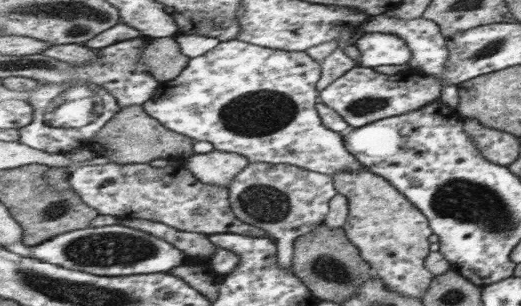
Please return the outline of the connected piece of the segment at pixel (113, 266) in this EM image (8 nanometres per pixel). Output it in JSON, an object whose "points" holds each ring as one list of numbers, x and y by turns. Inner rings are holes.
{"points":[[125,225,107,227,88,227,59,235,41,246,33,246,37,259,77,271,86,271,93,275,110,276,111,278,141,274,161,274,183,264,183,253,169,245,163,239,157,239,140,229]]}

